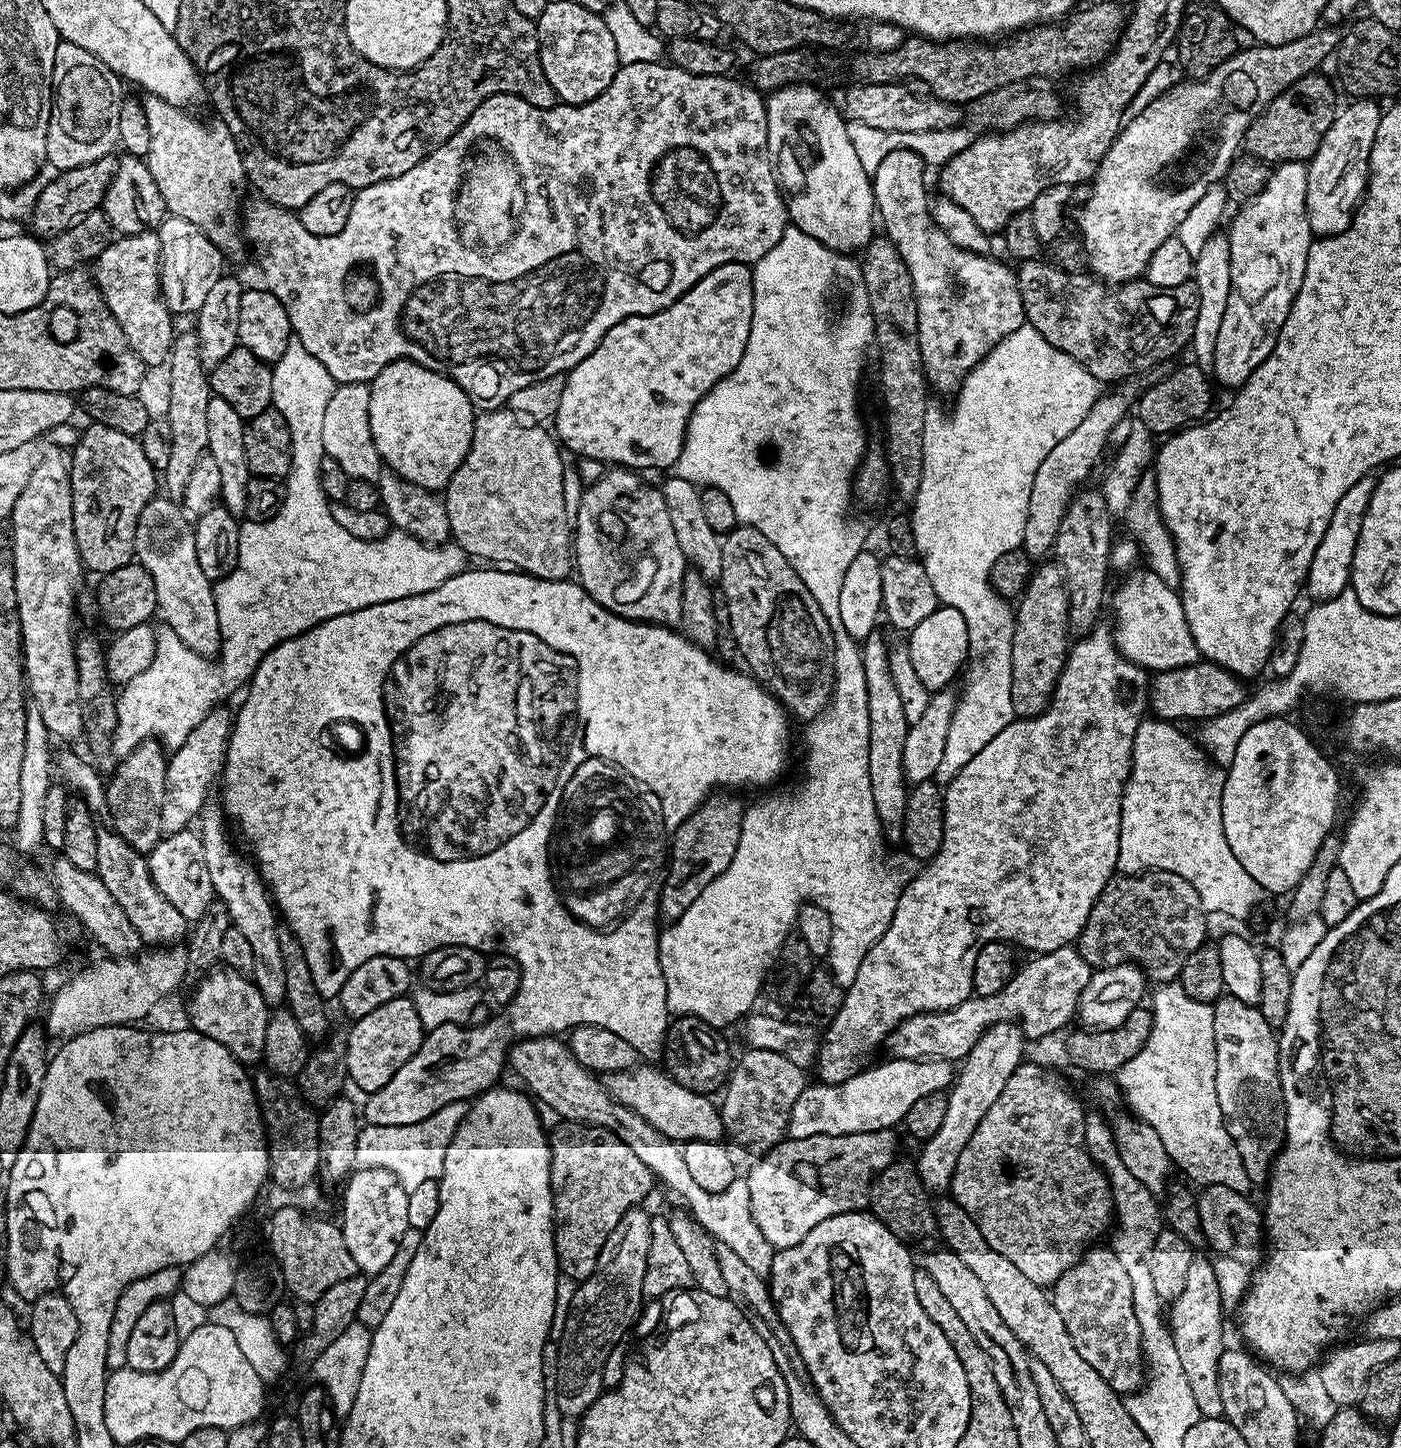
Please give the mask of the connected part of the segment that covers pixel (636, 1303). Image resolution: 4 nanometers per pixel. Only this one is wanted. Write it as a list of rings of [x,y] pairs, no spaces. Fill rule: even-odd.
[[[637,1206],[626,1210],[626,1214],[622,1214],[622,1218],[618,1222],[618,1226],[614,1226],[614,1230],[610,1230],[610,1238],[606,1238],[606,1246],[602,1246],[602,1254],[598,1254],[598,1266],[594,1270],[594,1274],[590,1274],[590,1278],[579,1281],[576,1293],[574,1294],[574,1302],[570,1306],[570,1310],[566,1313],[566,1320],[569,1320],[568,1329],[558,1338],[558,1374],[557,1388],[554,1391],[556,1398],[556,1408],[564,1416],[573,1416],[579,1418],[583,1416],[584,1411],[592,1405],[592,1403],[600,1397],[600,1393],[605,1391],[606,1383],[604,1384],[604,1367],[608,1364],[608,1359],[612,1356],[612,1351],[620,1344],[620,1339],[628,1332],[628,1327],[636,1320],[636,1315],[640,1312],[640,1307],[646,1303],[644,1294],[644,1279],[646,1278],[646,1258],[650,1254],[650,1226],[652,1225],[652,1216],[647,1212],[647,1207]]]

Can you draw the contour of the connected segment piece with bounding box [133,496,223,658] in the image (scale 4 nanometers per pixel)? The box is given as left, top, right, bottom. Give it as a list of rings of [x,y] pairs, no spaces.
[[[166,496],[153,497],[139,515],[135,528],[135,559],[154,580],[159,619],[200,656],[215,657],[223,647],[212,581],[202,573],[194,545],[194,526],[183,507]]]

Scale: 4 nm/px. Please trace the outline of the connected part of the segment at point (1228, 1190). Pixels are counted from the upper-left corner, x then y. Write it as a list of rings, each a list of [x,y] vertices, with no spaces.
[[[1231,1183],[1205,1184],[1196,1196],[1196,1209],[1202,1226],[1204,1243],[1212,1252],[1230,1255],[1249,1266],[1256,1266],[1262,1260],[1262,1241],[1266,1236],[1266,1229],[1262,1219],[1262,1212],[1240,1193],[1239,1187]]]

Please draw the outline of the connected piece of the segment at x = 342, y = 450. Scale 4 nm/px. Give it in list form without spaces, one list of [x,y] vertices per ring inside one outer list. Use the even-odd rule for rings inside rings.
[[[337,384],[332,392],[326,415],[322,421],[322,446],[324,454],[334,458],[349,480],[375,482],[382,471],[382,461],[370,434],[370,394],[368,384]]]

